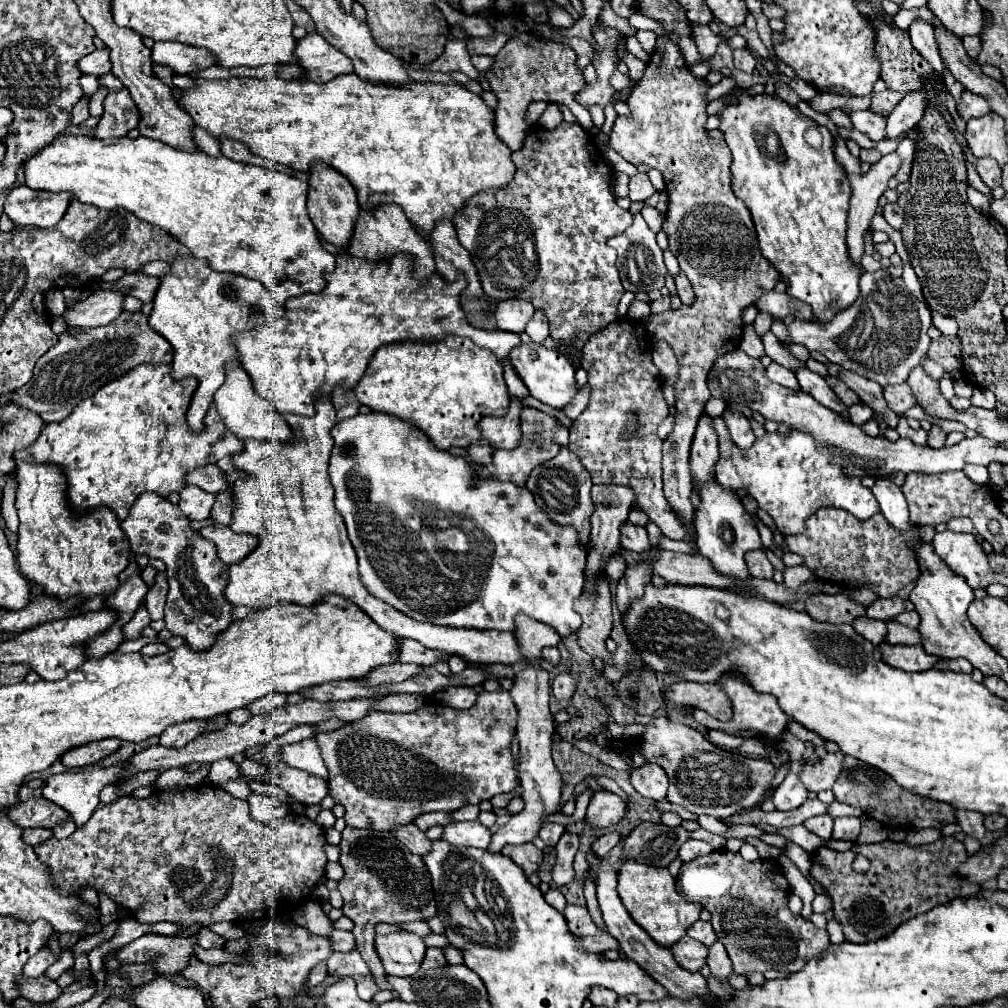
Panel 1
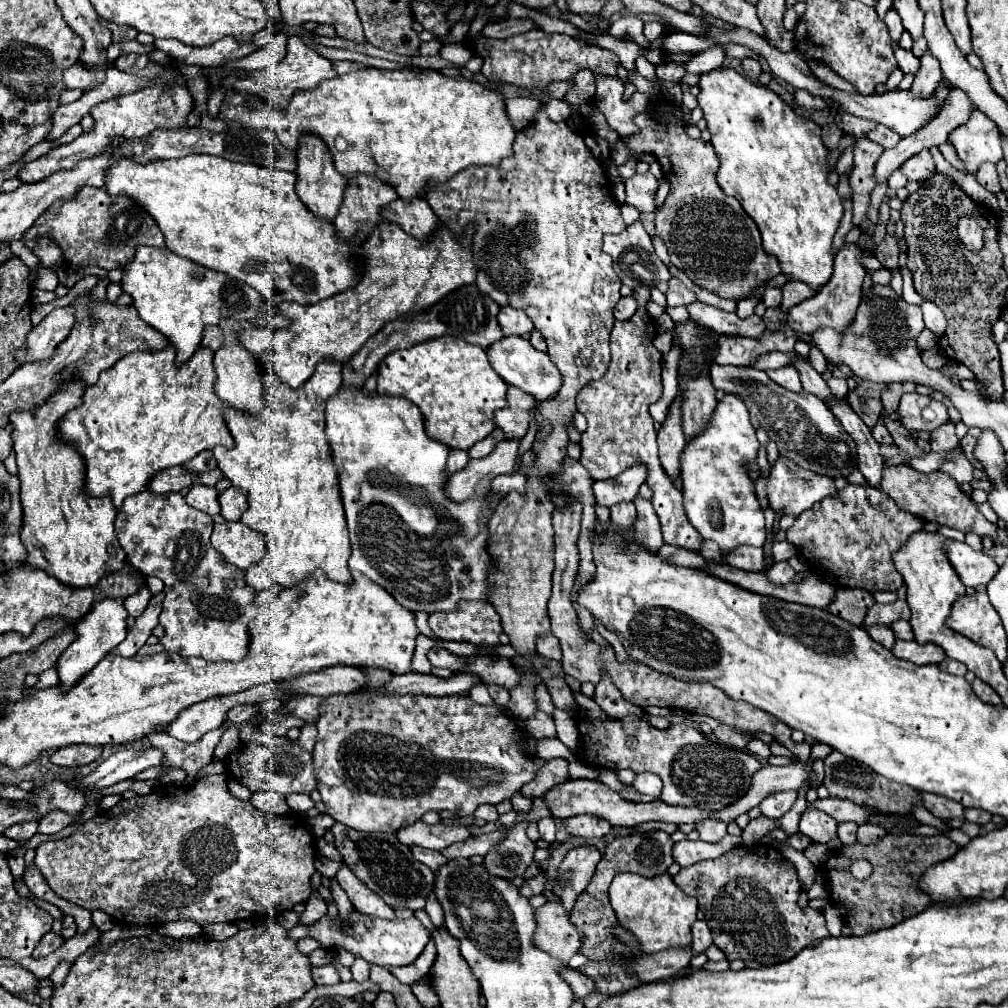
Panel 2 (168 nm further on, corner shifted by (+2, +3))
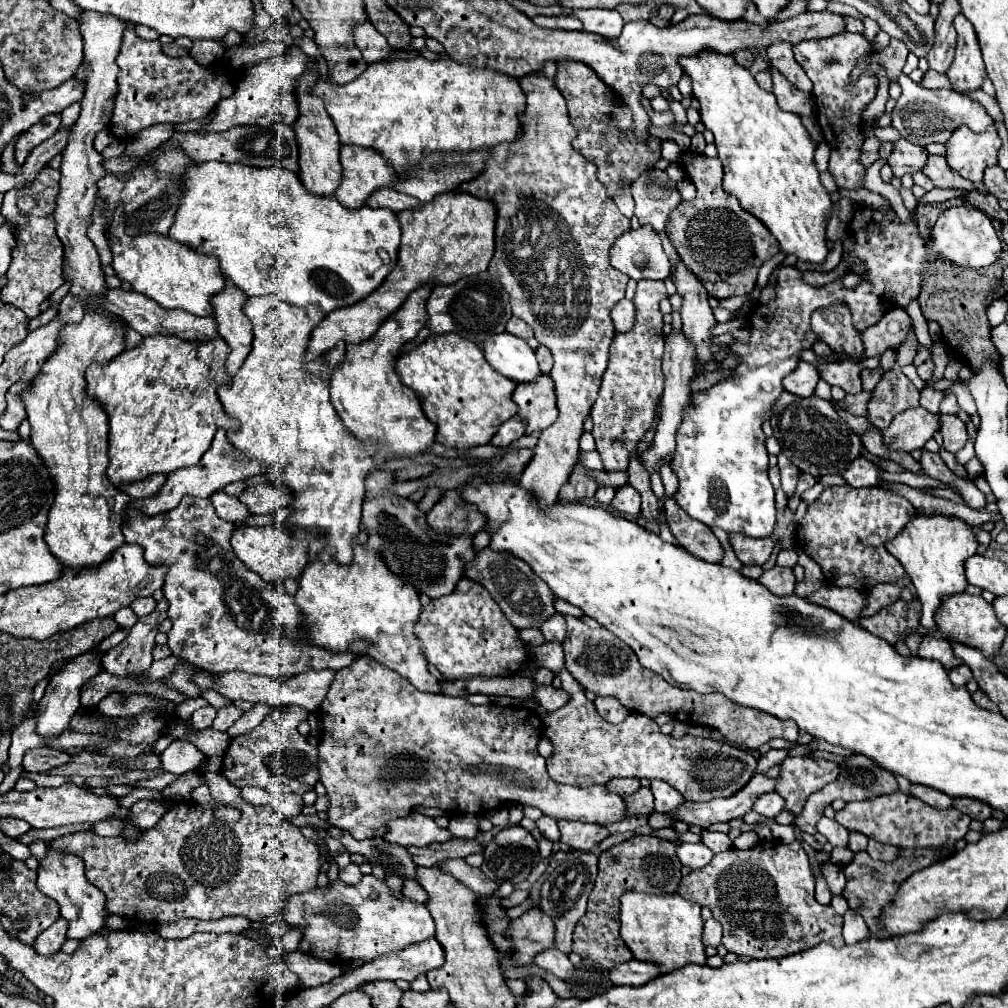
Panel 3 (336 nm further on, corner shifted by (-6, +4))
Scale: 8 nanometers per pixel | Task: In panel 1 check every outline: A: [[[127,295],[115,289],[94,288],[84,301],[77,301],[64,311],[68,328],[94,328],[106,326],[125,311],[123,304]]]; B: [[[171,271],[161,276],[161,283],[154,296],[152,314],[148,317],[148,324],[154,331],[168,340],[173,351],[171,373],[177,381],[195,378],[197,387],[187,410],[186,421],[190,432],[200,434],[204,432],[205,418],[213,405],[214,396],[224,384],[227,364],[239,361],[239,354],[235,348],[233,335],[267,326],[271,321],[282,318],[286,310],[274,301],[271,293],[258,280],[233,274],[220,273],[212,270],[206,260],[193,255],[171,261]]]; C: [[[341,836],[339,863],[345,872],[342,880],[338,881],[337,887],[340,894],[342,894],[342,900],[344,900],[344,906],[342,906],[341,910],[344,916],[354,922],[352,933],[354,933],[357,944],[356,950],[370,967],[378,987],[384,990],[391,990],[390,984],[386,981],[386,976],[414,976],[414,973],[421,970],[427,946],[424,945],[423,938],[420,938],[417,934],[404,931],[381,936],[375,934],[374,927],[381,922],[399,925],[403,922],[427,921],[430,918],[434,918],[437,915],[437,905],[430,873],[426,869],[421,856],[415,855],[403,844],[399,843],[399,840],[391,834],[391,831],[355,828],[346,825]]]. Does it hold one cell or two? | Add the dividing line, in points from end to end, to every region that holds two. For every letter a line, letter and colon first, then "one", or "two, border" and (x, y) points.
A: one
B: one
C: two, border (375, 934), (374, 950), (387, 974)

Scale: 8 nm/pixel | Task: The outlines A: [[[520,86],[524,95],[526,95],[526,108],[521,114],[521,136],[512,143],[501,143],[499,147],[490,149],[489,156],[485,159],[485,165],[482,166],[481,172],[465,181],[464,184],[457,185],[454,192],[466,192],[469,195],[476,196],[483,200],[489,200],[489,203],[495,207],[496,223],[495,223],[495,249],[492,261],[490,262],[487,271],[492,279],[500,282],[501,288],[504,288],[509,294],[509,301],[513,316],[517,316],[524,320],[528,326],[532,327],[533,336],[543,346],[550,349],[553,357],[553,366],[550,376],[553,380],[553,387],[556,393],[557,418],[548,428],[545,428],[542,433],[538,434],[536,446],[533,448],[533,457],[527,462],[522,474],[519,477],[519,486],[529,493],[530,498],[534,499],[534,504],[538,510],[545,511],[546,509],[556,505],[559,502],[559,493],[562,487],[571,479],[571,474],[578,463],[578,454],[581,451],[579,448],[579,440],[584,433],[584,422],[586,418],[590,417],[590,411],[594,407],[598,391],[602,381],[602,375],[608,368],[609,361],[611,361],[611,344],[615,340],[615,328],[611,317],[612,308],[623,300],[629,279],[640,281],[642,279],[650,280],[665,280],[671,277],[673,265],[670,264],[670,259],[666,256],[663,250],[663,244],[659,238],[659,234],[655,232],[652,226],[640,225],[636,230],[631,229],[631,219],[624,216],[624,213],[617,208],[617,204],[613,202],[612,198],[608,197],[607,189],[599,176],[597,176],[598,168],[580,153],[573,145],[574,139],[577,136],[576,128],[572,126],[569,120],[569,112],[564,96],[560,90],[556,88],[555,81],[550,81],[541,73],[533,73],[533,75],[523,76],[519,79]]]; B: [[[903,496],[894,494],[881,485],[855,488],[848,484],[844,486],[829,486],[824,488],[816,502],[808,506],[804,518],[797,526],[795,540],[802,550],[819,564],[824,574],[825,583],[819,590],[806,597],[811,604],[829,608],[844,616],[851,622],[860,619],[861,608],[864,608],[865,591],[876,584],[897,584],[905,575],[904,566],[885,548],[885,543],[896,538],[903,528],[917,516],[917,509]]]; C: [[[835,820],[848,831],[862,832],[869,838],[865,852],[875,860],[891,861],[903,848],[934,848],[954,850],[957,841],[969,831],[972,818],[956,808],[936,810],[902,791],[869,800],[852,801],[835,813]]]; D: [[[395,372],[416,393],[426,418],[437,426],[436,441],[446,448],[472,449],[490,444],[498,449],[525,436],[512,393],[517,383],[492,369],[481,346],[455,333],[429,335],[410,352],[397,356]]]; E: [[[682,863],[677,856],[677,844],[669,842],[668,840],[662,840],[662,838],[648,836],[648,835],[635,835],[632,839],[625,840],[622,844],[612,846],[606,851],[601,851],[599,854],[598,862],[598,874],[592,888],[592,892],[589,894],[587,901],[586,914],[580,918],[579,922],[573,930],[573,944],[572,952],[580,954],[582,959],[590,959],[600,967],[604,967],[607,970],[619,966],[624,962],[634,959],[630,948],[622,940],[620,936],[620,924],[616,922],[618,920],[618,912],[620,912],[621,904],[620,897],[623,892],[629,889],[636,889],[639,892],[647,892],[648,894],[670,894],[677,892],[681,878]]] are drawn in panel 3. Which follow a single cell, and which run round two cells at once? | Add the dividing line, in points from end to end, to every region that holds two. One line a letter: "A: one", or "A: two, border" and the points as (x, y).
A: two, border (630, 230), (624, 231), (608, 250), (609, 261), (629, 278)
B: two, border (825, 583), (852, 586), (863, 592)
C: two, border (869, 839), (874, 838), (884, 843), (891, 843), (899, 849)
D: two, border (516, 415), (509, 417), (495, 431), (489, 443)
E: one

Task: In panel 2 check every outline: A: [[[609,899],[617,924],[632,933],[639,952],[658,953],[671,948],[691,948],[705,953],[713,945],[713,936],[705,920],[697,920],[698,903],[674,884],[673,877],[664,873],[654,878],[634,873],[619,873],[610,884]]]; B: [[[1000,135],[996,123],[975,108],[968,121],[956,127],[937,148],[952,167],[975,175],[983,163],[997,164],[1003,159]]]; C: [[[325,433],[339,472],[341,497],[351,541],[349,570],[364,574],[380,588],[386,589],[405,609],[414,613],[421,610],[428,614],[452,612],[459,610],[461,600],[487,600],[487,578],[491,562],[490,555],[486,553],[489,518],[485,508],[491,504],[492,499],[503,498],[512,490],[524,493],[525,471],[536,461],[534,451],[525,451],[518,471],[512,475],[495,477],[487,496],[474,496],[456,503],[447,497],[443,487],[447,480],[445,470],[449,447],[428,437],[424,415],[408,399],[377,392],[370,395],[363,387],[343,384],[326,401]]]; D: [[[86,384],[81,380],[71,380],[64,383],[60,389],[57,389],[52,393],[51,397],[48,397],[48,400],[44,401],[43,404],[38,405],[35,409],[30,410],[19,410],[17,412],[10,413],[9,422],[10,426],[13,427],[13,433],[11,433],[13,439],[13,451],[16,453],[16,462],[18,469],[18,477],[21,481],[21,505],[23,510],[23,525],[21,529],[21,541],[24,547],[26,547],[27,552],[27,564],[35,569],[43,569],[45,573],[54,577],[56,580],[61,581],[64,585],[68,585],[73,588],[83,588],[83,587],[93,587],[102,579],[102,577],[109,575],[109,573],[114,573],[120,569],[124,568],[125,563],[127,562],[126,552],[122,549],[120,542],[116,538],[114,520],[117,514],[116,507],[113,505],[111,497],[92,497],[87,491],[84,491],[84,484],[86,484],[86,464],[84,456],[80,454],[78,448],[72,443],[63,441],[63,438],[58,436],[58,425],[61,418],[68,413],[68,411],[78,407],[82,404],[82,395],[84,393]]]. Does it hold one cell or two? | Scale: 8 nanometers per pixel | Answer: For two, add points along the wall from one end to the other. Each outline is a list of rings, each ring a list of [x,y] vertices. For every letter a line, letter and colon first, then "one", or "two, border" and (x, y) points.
A: two, border (696, 919), (690, 928), (691, 947)
B: two, border (946, 141), (953, 147), (957, 158), (967, 172)
C: one
D: one

